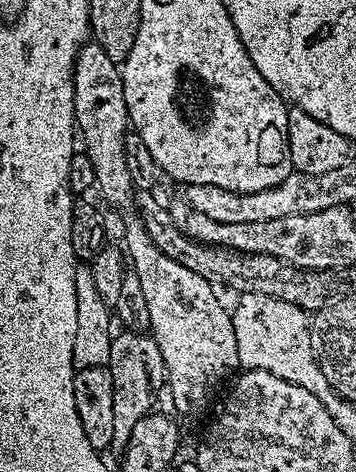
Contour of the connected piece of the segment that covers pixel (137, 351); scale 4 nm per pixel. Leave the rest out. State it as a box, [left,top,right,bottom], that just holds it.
[108,329,167,451]

